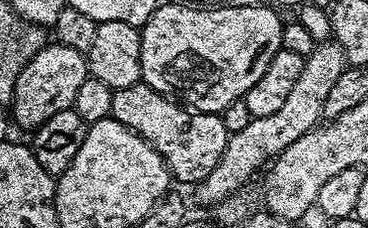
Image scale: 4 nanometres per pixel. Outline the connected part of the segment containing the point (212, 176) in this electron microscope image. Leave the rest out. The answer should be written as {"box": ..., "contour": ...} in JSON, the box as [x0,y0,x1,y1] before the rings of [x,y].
{"box":[194,41,348,205],"contour":[[[328,41],[315,44],[313,53],[305,57],[301,77],[297,77],[297,82],[293,84],[289,98],[281,104],[281,109],[277,109],[277,113],[269,117],[252,118],[249,125],[245,125],[245,129],[228,134],[225,153],[221,153],[221,161],[217,161],[213,173],[209,173],[209,177],[205,177],[194,188],[196,197],[203,203],[218,205],[224,203],[226,199],[238,196],[239,190],[250,181],[251,174],[259,166],[262,168],[270,164],[276,155],[289,149],[289,145],[293,145],[297,137],[319,126],[329,92],[337,82],[337,77],[341,77],[341,73],[348,66],[347,58],[339,43]]]}

